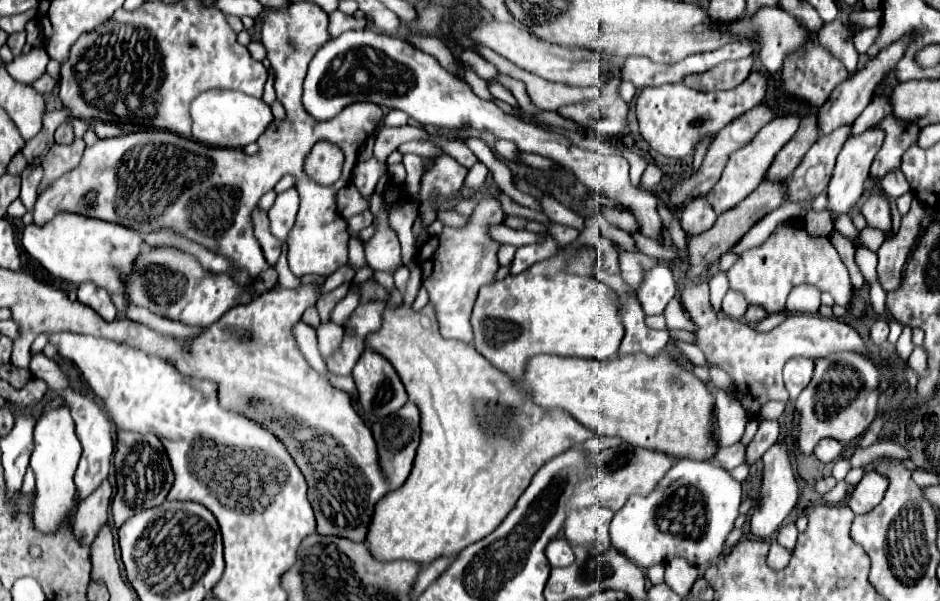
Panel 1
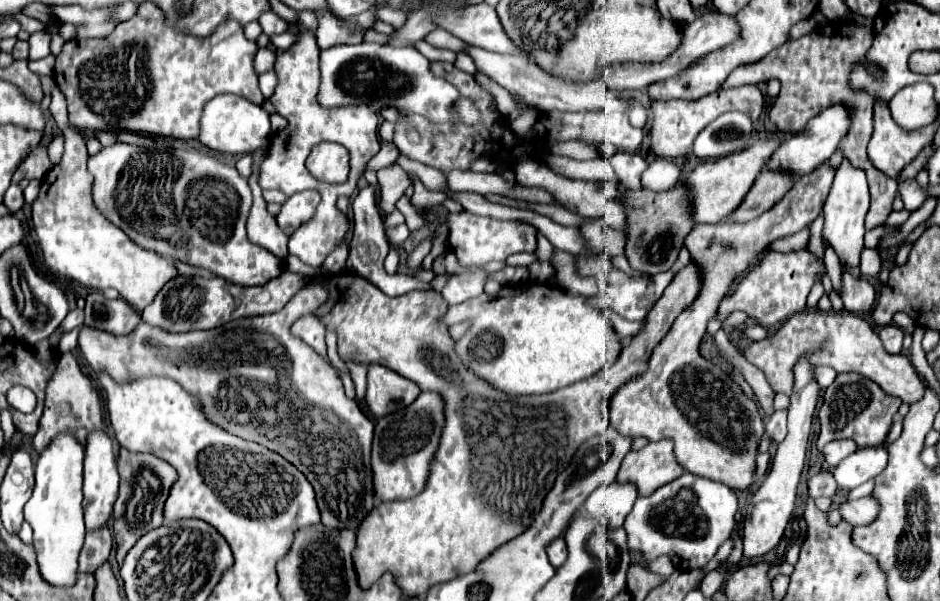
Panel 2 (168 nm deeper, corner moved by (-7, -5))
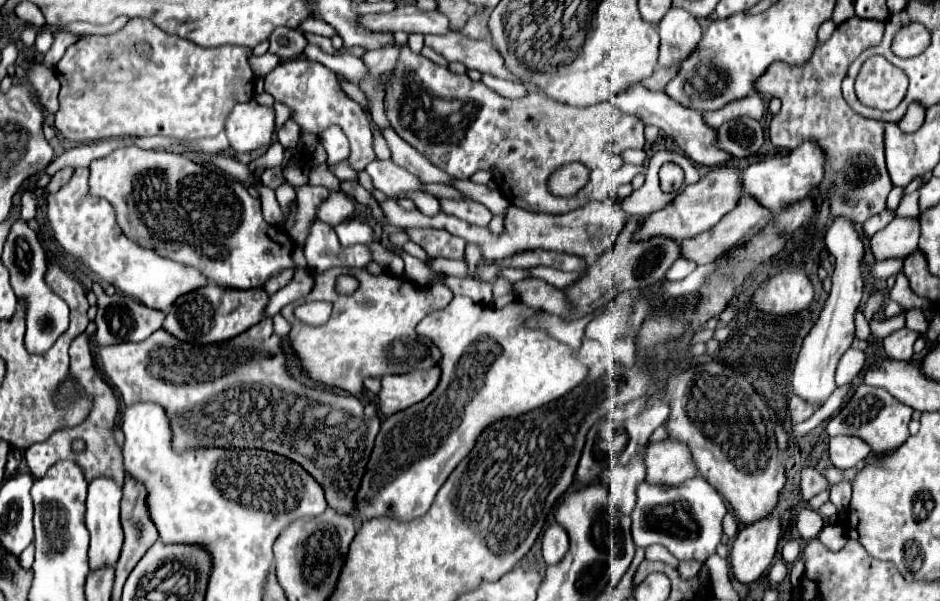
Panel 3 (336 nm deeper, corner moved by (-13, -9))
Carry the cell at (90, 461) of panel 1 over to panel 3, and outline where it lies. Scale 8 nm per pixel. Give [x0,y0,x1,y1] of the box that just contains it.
[85,475,123,569]

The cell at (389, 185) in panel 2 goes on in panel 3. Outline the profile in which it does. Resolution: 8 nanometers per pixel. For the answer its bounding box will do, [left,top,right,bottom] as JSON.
[379,199,631,263]

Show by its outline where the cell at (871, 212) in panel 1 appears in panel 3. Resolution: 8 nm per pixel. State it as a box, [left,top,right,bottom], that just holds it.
[757,17,893,225]

